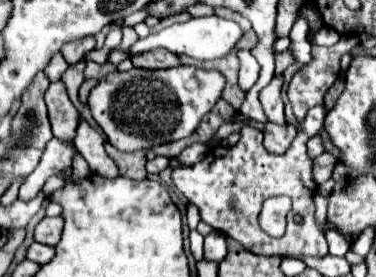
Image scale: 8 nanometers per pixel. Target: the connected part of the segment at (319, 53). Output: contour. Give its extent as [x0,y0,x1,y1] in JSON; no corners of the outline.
[287,34,359,122]

